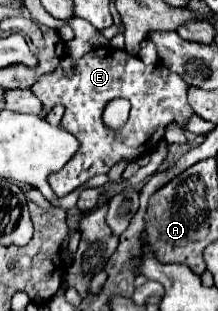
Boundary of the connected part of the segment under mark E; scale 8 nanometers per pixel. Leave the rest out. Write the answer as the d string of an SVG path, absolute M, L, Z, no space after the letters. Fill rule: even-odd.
M113 47L93 49L81 59L65 55L53 73L41 75L31 85L31 91L47 111L55 105L65 107L61 125L81 143L79 151L67 161L67 165L49 175L49 185L59 197L65 197L87 179L107 173L123 159L135 161L149 153L163 139L165 127L171 121L185 125L185 121L193 115L193 109L187 103L187 83L177 73L171 73L159 63L145 65L137 55L129 55L125 49ZM115 97L125 97L131 101L131 115L123 129L109 131L101 121L101 113L107 101Z

